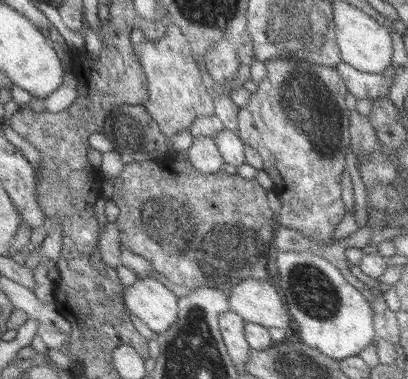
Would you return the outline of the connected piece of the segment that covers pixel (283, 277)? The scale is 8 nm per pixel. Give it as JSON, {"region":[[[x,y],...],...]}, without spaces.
{"region":[[[312,248],[308,253],[278,251],[276,270],[278,294],[292,322],[298,323],[301,344],[339,361],[357,355],[373,341],[369,302],[320,256],[320,250]]]}

